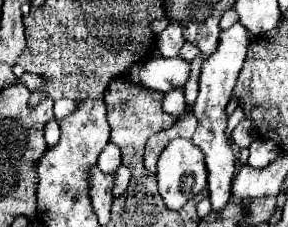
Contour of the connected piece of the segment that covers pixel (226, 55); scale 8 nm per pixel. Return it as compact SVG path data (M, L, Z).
M231 25L227 31L221 31L217 49L203 63L201 77L199 77L199 95L193 103L193 115L197 117L197 129L193 133L193 141L205 153L205 163L207 163L207 171L209 171L209 199L211 199L213 211L221 209L231 199L235 155L233 155L229 137L225 135L225 127L227 127L225 107L229 103L237 75L243 67L247 49L249 49L249 33L243 25Z

